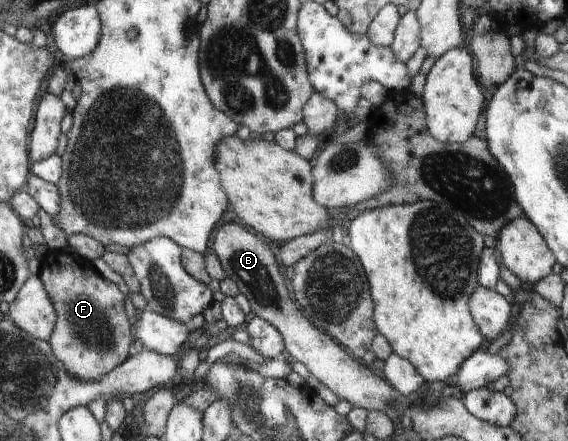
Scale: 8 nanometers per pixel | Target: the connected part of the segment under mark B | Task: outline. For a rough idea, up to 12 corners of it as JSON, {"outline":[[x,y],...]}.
{"outline":[[222,223],[213,252],[302,363],[339,400],[368,412],[395,391],[310,324],[272,249]]}

